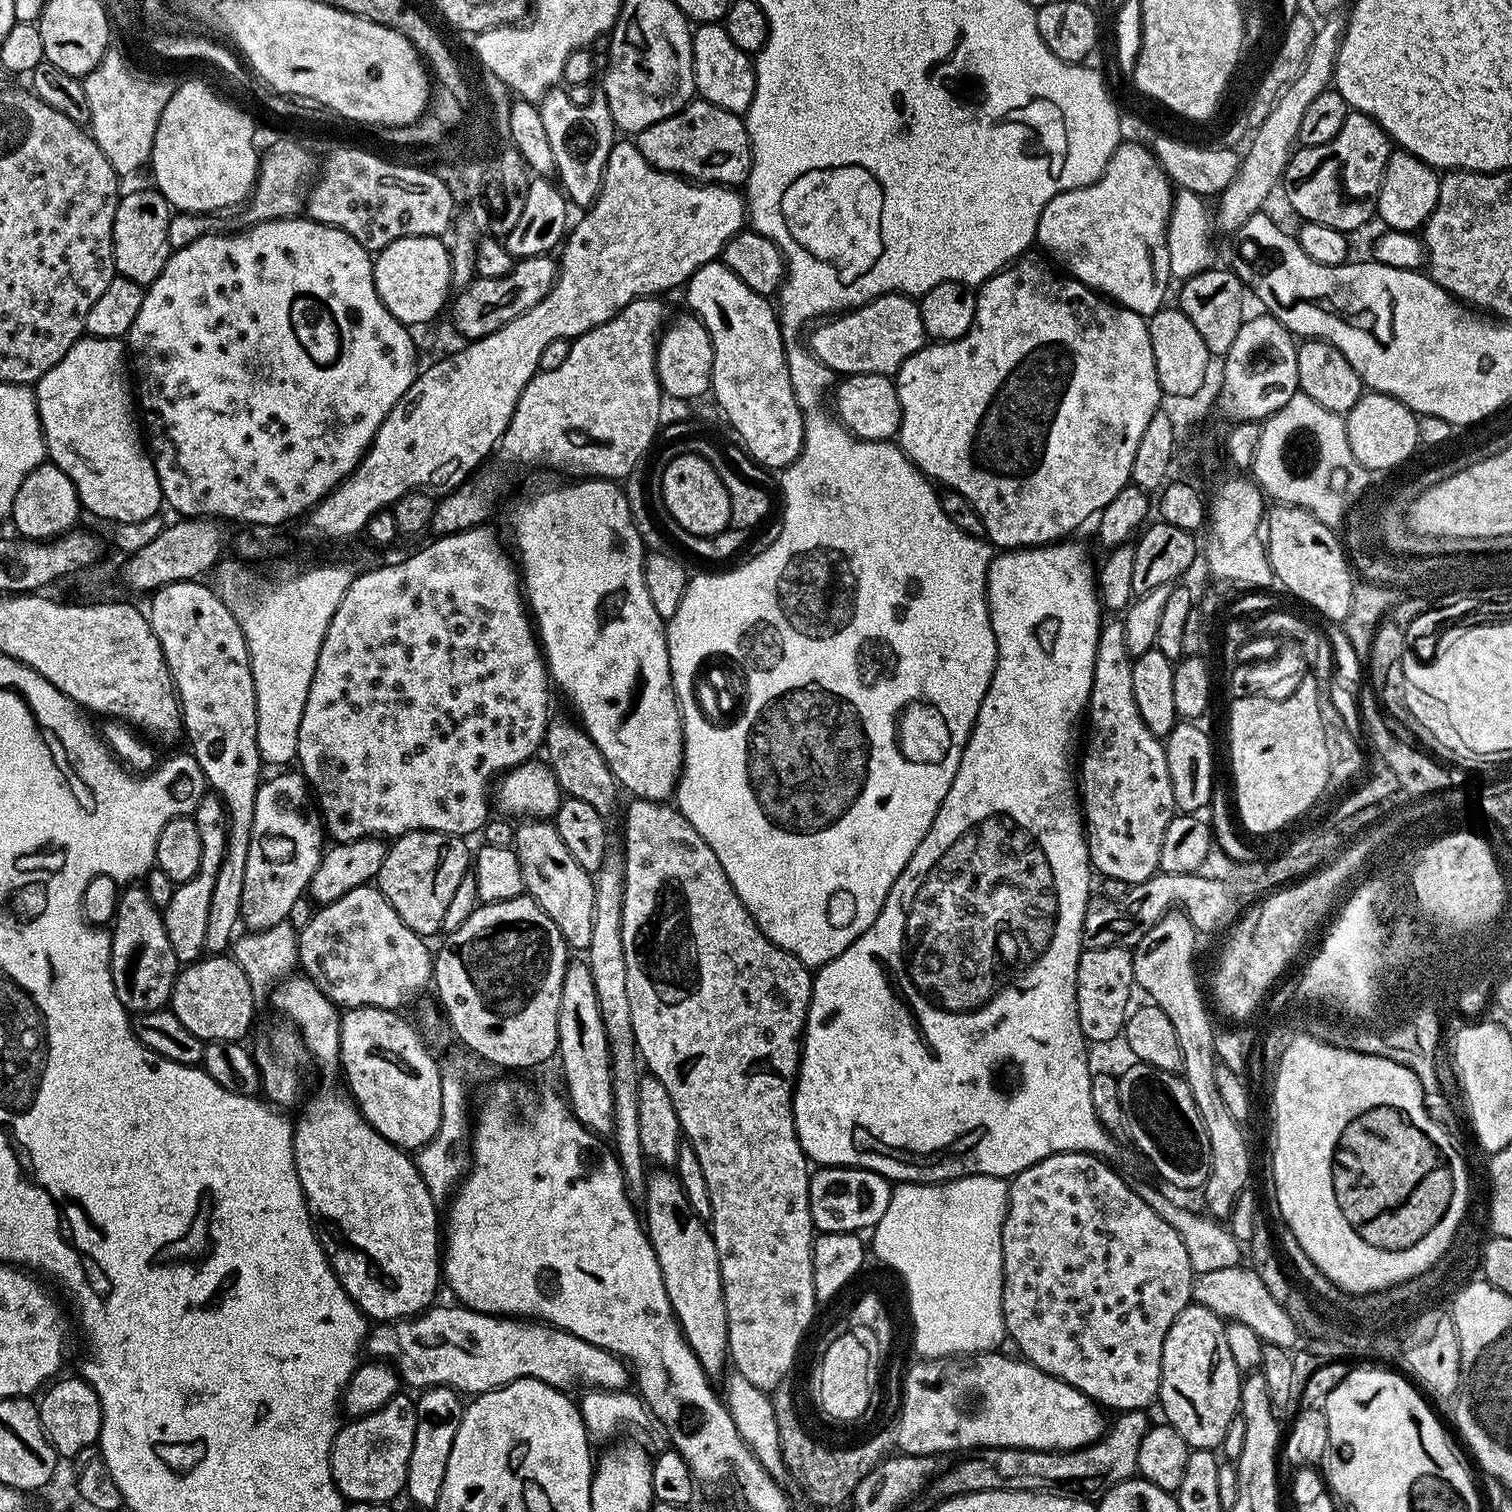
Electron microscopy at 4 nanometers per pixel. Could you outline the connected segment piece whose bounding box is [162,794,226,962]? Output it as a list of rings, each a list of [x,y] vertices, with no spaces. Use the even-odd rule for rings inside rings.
[[[206,794],[195,810],[194,819],[202,842],[202,862],[199,863],[198,874],[194,874],[194,878],[190,878],[184,884],[175,885],[170,906],[162,910],[170,946],[174,946],[176,959],[181,962],[195,962],[201,959],[205,951],[204,939],[210,913],[210,897],[214,894],[214,878],[221,868],[225,852],[226,813],[223,800]]]

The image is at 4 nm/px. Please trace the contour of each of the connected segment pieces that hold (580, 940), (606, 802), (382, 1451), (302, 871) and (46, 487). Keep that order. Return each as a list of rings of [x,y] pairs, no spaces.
[[[529,819],[514,832],[514,849],[521,866],[524,891],[538,902],[538,906],[558,926],[569,949],[587,950],[591,946],[594,929],[596,886],[593,873],[582,870],[574,862],[574,854],[566,850],[566,842],[558,834],[555,823],[543,819]]]
[[[549,719],[548,732],[544,735],[543,743],[546,752],[548,748],[547,763],[556,775],[561,793],[574,800],[590,802],[590,806],[594,806],[594,810],[598,810],[600,816],[611,817],[611,812],[616,808],[616,790],[618,791],[616,776],[612,773],[606,758],[599,752],[598,746],[581,725],[573,720]]]
[[[398,1394],[368,1416],[349,1419],[337,1431],[330,1466],[332,1480],[345,1501],[387,1504],[405,1491],[410,1454],[414,1450],[416,1402],[411,1395],[404,1395]]]
[[[292,770],[283,771],[286,773],[280,774],[270,780],[265,779],[261,783],[259,790],[256,792],[254,823],[251,826],[250,851],[247,854],[245,881],[242,884],[242,906],[240,910],[241,921],[243,922],[243,925],[245,926],[246,924],[248,926],[246,928],[250,930],[270,928],[274,925],[279,924],[280,922],[285,921],[290,916],[288,914],[293,910],[301,894],[303,896],[303,894],[307,891],[310,880],[311,878],[313,878],[313,875],[315,874],[315,871],[317,870],[320,864],[321,855],[324,850],[323,846],[321,847],[322,838],[324,839],[323,831],[321,830],[321,827],[318,824],[316,826],[310,820],[309,816],[304,810],[304,806],[306,804],[306,794],[308,795],[307,781],[304,779],[301,773],[298,773],[294,770],[293,772],[288,771]]]
[[[45,462],[38,465],[22,482],[18,494],[14,494],[10,524],[17,528],[25,540],[49,541],[69,531],[82,513],[80,495],[76,493],[74,482],[58,465]]]

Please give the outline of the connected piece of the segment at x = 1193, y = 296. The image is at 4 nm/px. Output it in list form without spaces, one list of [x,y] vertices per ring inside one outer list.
[[[1213,266],[1208,271],[1185,279],[1179,285],[1181,286],[1180,301],[1178,301],[1180,311],[1186,314],[1186,318],[1190,318],[1190,322],[1194,322],[1198,334],[1202,334],[1202,342],[1206,342],[1209,353],[1216,358],[1228,355],[1230,346],[1234,346],[1234,338],[1238,338],[1238,330],[1246,319],[1244,284],[1237,278],[1235,272],[1227,267],[1224,268]]]

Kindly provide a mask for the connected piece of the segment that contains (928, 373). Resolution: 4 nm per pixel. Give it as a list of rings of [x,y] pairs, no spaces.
[[[1021,258],[1009,264],[1008,267],[1002,269],[1001,272],[996,272],[985,284],[979,285],[978,291],[976,292],[976,317],[965,336],[957,340],[925,343],[924,347],[919,348],[913,356],[906,358],[906,362],[902,362],[902,366],[894,374],[896,389],[898,390],[898,402],[902,406],[902,422],[900,423],[900,431],[898,433],[898,447],[911,458],[913,464],[915,464],[929,480],[935,482],[937,485],[944,484],[940,486],[954,492],[960,492],[968,499],[974,506],[974,510],[978,510],[978,514],[982,518],[987,539],[1000,550],[1034,548],[1042,544],[1063,541],[1065,538],[1071,537],[1073,535],[1072,531],[1074,531],[1075,528],[1082,527],[1092,515],[1093,519],[1097,514],[1103,512],[1106,505],[1130,483],[1132,479],[1131,467],[1134,464],[1138,444],[1142,440],[1142,434],[1145,433],[1146,426],[1150,426],[1151,419],[1154,418],[1156,412],[1161,411],[1162,401],[1160,383],[1158,382],[1158,370],[1154,366],[1154,350],[1150,346],[1148,320],[1140,316],[1134,310],[1120,307],[1119,304],[1105,298],[1101,293],[1086,287],[1082,281],[1073,278],[1071,275],[1063,274],[1064,276],[1059,276],[1059,274],[1051,268],[1053,265],[1049,263],[1047,259],[1044,259],[1045,261],[1028,259],[1029,258]]]

